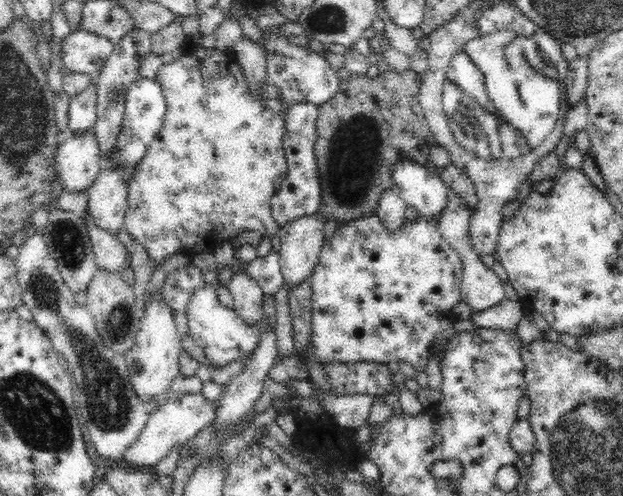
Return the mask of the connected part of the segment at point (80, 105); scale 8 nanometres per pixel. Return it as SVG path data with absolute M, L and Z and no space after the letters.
M96 79L80 93L70 100L68 107L69 133L90 131L97 119L97 94Z

